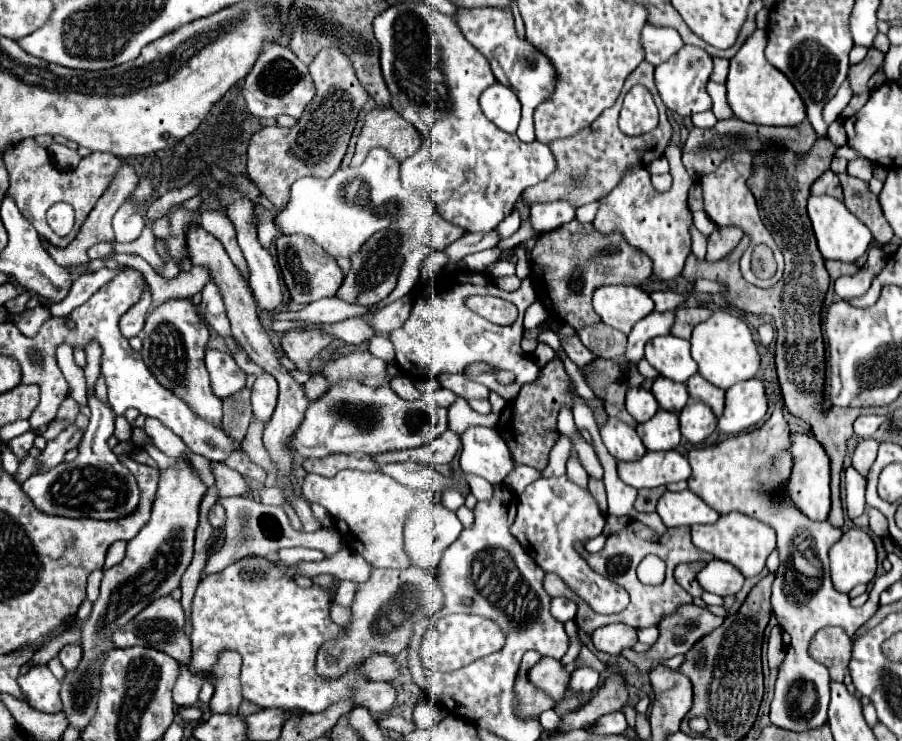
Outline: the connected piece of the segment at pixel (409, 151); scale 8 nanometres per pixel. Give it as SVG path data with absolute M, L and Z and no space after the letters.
M374 107L366 113L362 131L356 141L356 153L352 165L358 167L372 147L388 147L394 155L404 161L414 155L422 145L422 137L414 125L410 125L402 115L392 107Z

